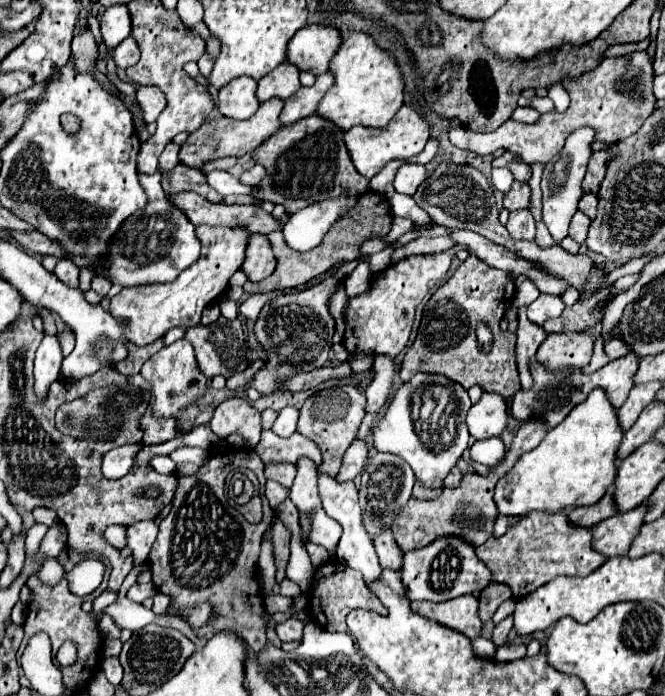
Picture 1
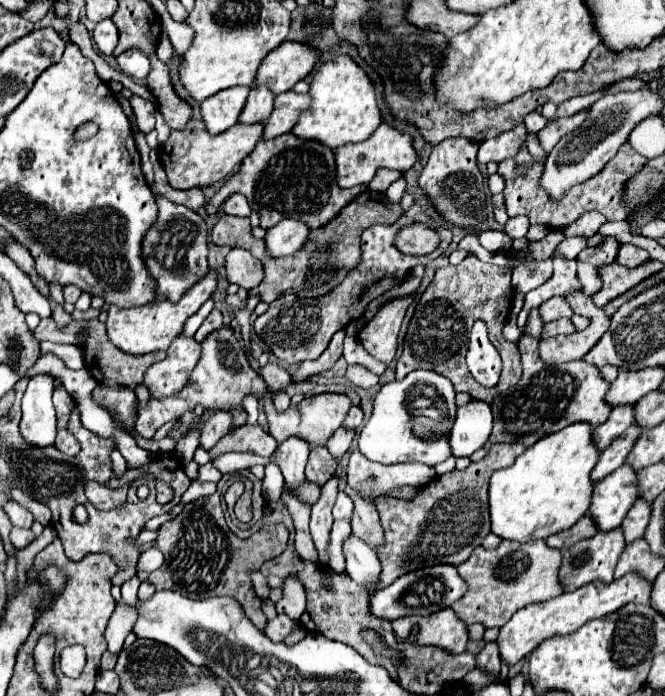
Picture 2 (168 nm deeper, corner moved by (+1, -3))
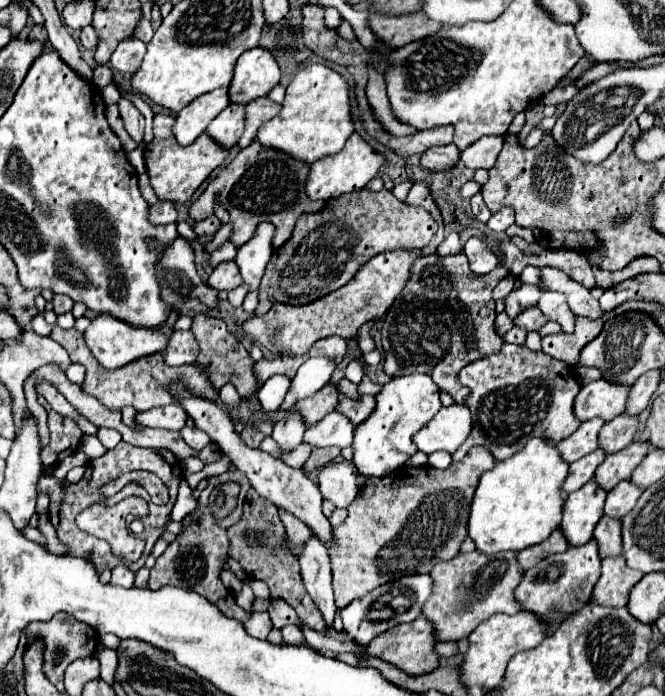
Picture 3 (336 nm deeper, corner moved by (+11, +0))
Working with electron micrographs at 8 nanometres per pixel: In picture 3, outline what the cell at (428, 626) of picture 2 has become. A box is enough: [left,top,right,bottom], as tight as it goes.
[367,617,439,677]

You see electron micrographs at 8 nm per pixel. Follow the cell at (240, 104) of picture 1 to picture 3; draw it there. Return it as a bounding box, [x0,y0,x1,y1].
[173,87,229,145]

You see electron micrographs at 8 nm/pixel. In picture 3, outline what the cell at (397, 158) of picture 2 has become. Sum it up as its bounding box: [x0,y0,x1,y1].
[305,133,383,201]

